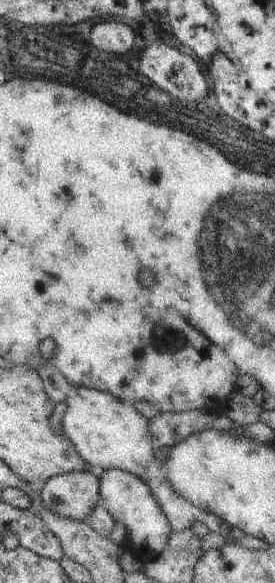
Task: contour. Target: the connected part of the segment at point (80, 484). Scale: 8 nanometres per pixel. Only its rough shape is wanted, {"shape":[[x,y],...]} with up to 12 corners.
{"shape":[[90,470],[54,476],[39,498],[56,516],[88,523],[100,503]]}

